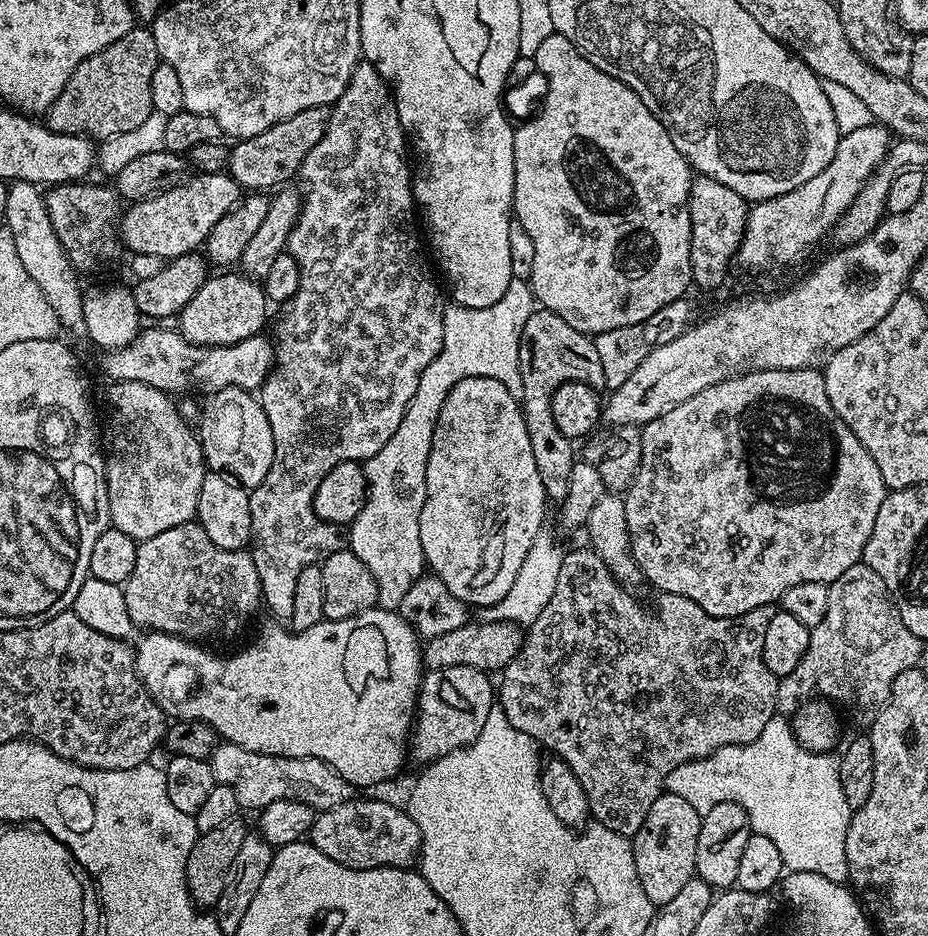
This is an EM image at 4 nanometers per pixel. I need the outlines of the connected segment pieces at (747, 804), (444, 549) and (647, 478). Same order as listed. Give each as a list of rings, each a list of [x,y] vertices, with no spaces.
[[[787,715],[772,716],[770,722],[766,722],[766,730],[762,730],[754,742],[731,744],[719,748],[712,756],[692,760],[692,768],[683,764],[670,770],[666,788],[678,794],[678,798],[686,798],[686,802],[690,802],[690,806],[701,814],[714,810],[720,796],[724,796],[724,802],[742,806],[750,818],[753,833],[770,838],[770,842],[778,846],[778,854],[782,854],[782,862],[788,872],[822,874],[822,878],[830,878],[839,884],[848,880],[846,830],[852,821],[854,809],[846,802],[846,794],[842,792],[839,759],[827,752],[812,752],[809,748],[803,748],[792,733]]]
[[[462,378],[462,382],[458,382],[454,390],[450,390],[448,400],[442,402],[442,410],[434,426],[430,458],[426,462],[426,502],[422,506],[418,534],[422,538],[424,563],[430,569],[431,575],[446,582],[450,594],[454,594],[454,598],[458,598],[463,604],[471,605],[473,609],[483,610],[492,604],[502,602],[506,589],[514,583],[513,575],[518,574],[522,562],[526,562],[526,554],[530,551],[534,538],[545,527],[544,504],[546,505],[546,497],[542,478],[538,478],[538,466],[534,463],[534,450],[530,450],[530,434],[526,430],[521,401],[514,394],[510,394],[506,386],[497,384],[494,378]]]
[[[762,368],[730,376],[702,390],[702,394],[694,394],[694,398],[686,398],[686,402],[674,406],[674,410],[666,410],[666,414],[643,425],[640,437],[640,465],[632,484],[622,496],[632,556],[636,559],[643,579],[649,580],[656,587],[657,593],[669,592],[690,598],[690,602],[698,602],[706,614],[718,618],[741,616],[750,610],[758,610],[758,606],[776,604],[784,597],[786,590],[790,590],[790,586],[798,586],[798,582],[830,585],[842,578],[850,566],[861,563],[870,530],[874,530],[874,518],[878,518],[878,510],[882,510],[882,502],[890,491],[884,485],[878,462],[870,458],[866,446],[858,442],[850,426],[846,426],[846,422],[838,418],[834,406],[830,406],[824,374],[820,368]]]

